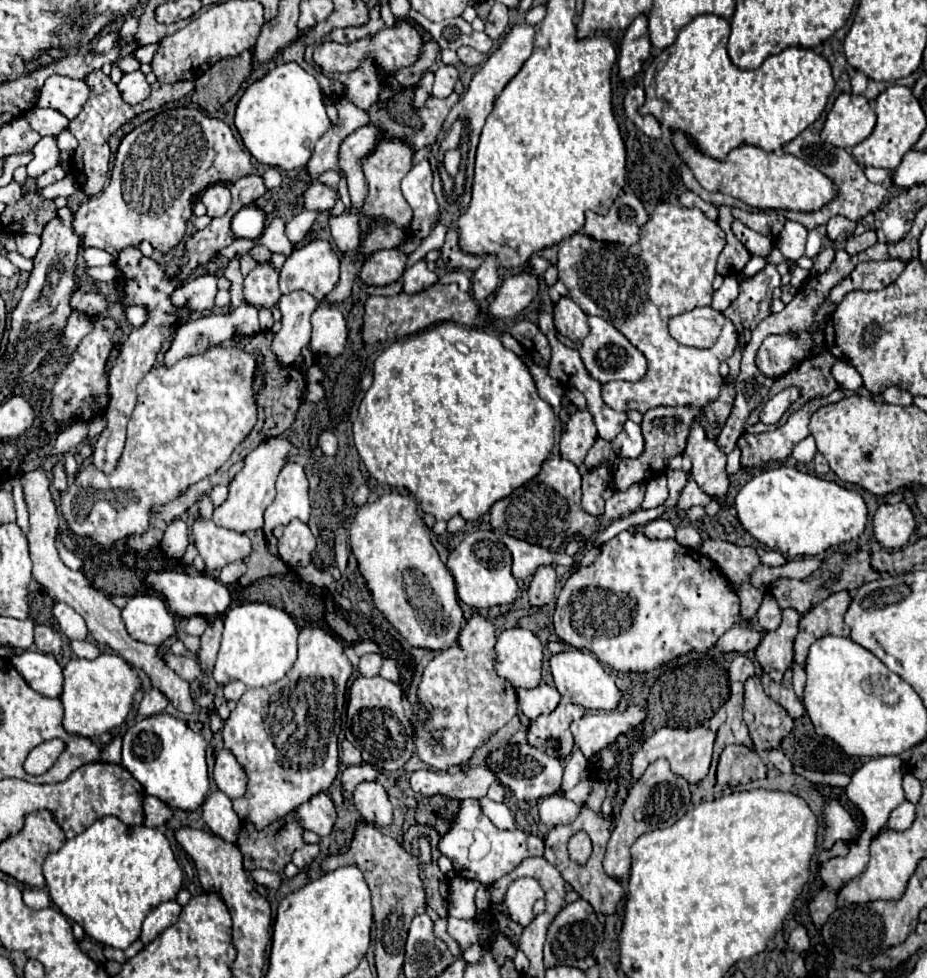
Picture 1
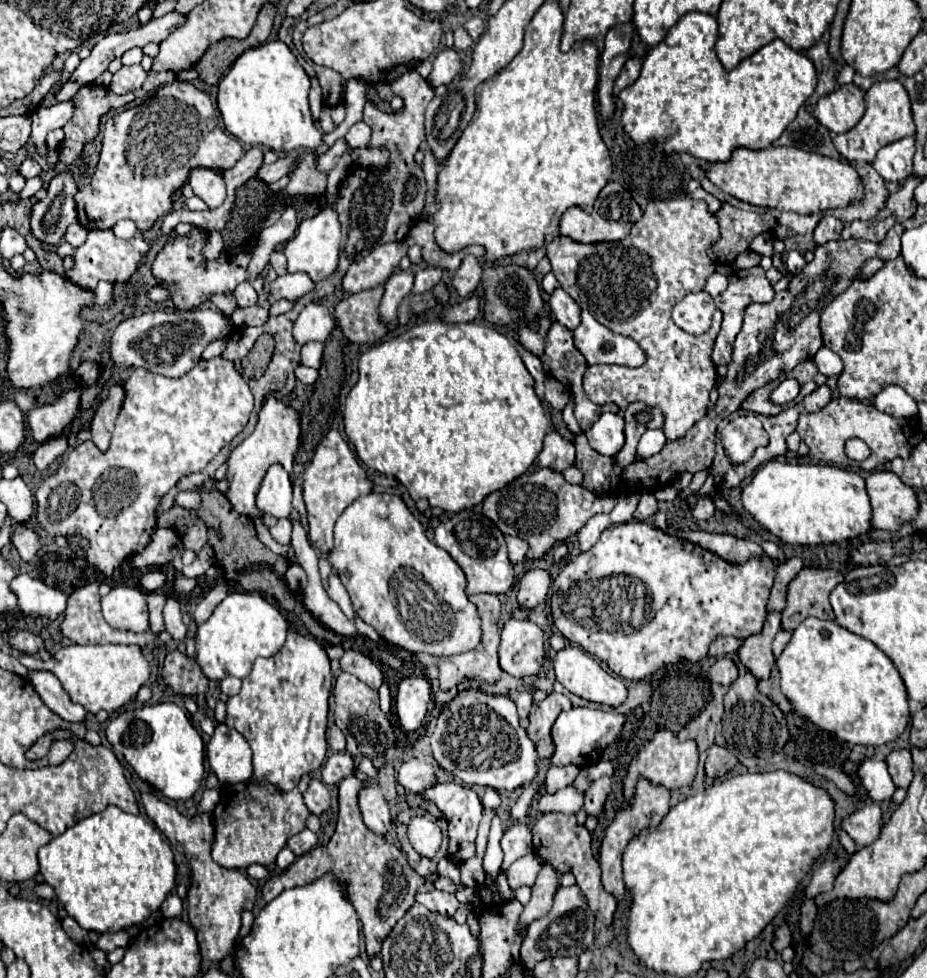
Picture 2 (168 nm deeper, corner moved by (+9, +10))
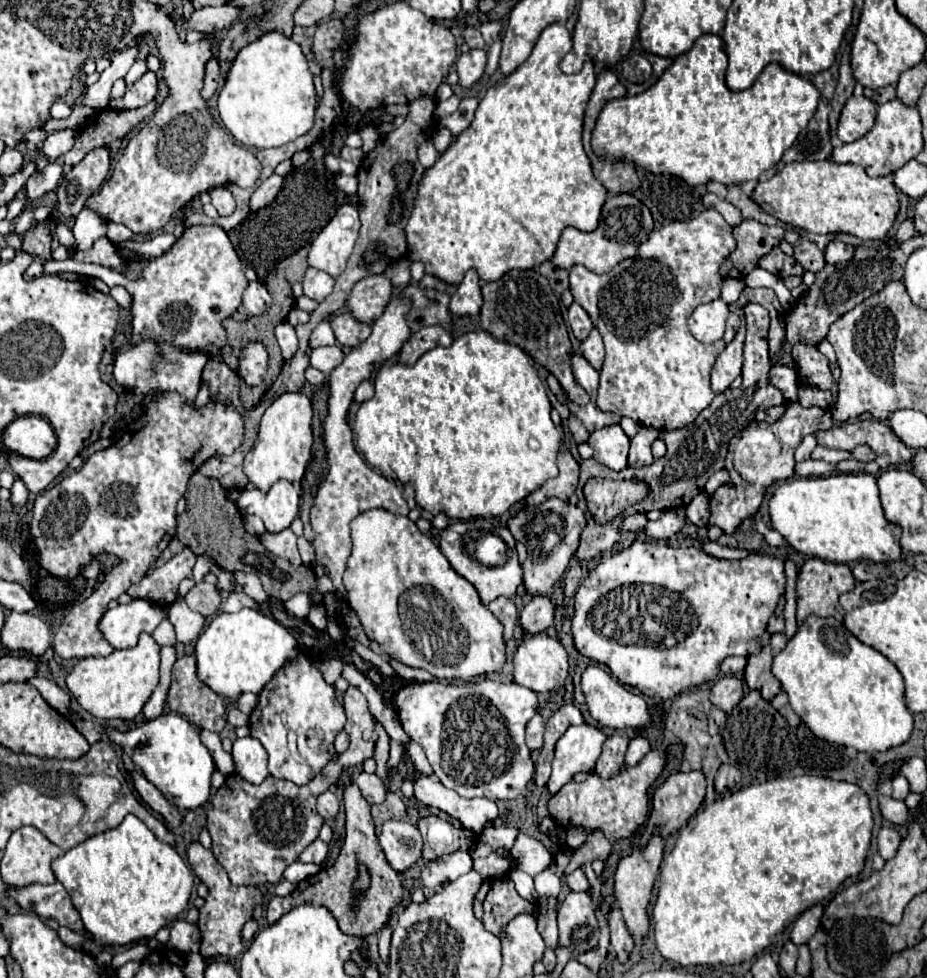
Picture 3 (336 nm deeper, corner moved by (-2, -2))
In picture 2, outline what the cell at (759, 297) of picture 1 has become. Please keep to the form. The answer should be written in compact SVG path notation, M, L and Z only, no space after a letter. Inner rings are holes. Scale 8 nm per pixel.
M754 266L750 270L736 270L736 272L732 272L732 276L728 278L728 288L716 298L716 306L724 314L722 328L720 328L720 334L716 338L716 346L714 346L714 352L712 352L712 360L716 364L728 364L728 360L732 358L732 342L734 342L738 332L740 332L740 322L742 322L744 310L750 304L754 304L754 302L762 304L762 302L770 302L772 298L774 298L774 290L770 286L770 282L766 280L762 266Z

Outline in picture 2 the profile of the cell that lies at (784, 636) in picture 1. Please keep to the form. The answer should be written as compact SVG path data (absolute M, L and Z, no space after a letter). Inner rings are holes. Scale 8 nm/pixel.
M770 612L764 622L764 630L760 634L748 636L744 644L738 650L738 656L742 664L760 680L768 678L772 666L776 664L774 654L772 654L772 640L776 632L782 628L780 624L780 612Z

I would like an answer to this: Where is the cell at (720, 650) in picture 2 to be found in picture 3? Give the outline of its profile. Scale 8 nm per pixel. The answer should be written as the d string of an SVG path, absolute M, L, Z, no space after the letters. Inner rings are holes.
M727 656L721 664L721 674L735 674L735 672L741 672L747 664L747 658L743 656Z

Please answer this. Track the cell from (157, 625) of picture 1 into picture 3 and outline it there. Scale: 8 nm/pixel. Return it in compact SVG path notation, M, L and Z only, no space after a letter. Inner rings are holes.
M133 600L107 610L99 620L99 630L115 650L131 648L137 644L143 630L153 632L163 618L167 618L167 614L157 604L147 600Z

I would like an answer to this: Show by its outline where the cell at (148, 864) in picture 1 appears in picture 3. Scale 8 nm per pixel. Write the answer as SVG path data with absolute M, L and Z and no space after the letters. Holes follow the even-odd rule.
M131 814L117 828L77 844L51 866L55 878L69 892L85 928L93 934L94 941L87 942L89 950L83 951L93 957L107 946L127 946L153 938L159 928L171 924L187 908L193 890L193 874L177 850L159 842Z

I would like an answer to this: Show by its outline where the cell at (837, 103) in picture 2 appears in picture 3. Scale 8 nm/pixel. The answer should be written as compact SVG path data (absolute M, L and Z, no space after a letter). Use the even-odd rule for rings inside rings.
M851 96L841 110L839 128L837 128L839 140L855 142L861 136L865 136L873 128L875 114L877 114L875 102L871 102L865 96Z

